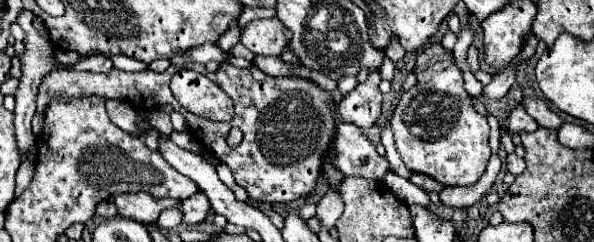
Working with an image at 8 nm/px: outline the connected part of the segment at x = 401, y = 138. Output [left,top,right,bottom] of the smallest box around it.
[391,43,491,186]

